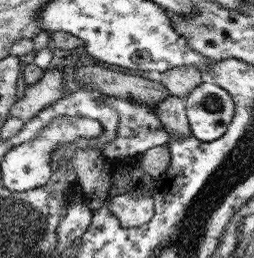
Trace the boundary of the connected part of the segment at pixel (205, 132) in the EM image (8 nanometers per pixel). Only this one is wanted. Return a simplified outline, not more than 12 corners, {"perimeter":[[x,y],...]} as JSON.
{"perimeter":[[202,82],[186,96],[192,135],[222,137],[235,114],[223,87]]}

